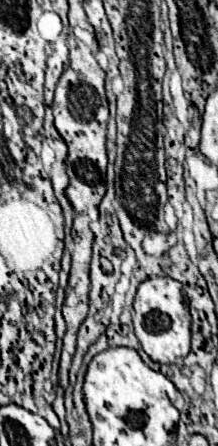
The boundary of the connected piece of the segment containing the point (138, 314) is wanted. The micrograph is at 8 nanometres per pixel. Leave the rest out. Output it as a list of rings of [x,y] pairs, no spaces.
[[[149,277],[145,279],[135,295],[133,325],[135,335],[143,345],[143,351],[157,363],[171,365],[189,353],[191,343],[191,315],[183,285],[171,277]]]

